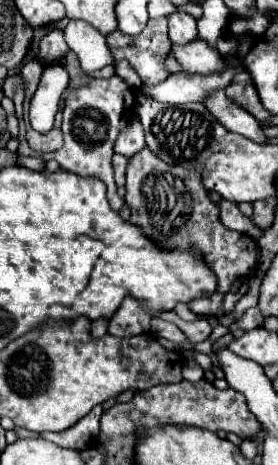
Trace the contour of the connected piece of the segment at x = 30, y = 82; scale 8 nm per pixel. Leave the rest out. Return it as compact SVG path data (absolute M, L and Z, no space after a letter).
M27 62L23 68L21 68L21 78L23 78L23 82L25 82L25 98L23 102L23 110L24 110L24 120L28 123L29 121L29 100L31 100L31 96L33 96L33 92L37 90L37 84L39 84L39 76L41 76L41 72L43 72L43 64L41 62Z

